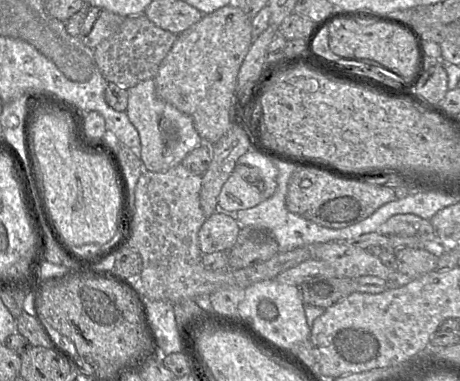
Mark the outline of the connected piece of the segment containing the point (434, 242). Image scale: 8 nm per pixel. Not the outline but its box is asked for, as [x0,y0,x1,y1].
[376,214,444,257]

